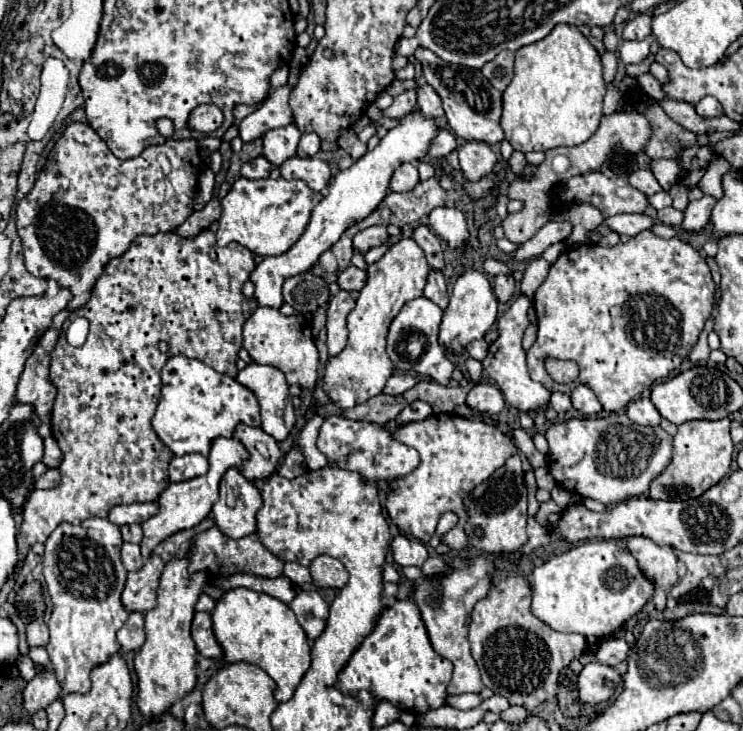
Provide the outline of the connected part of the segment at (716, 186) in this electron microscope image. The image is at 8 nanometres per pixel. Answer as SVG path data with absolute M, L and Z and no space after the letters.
M713 163L707 167L705 175L701 177L701 181L697 183L697 187L707 193L707 195L713 195L713 197L721 197L723 195L723 189L721 189L721 175L725 173L725 165L723 163Z

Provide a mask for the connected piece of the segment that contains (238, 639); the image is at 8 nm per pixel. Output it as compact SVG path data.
M239 587L227 591L215 603L211 617L217 643L223 649L223 659L219 665L249 663L263 669L277 683L273 691L275 701L289 701L311 665L311 647L307 643L307 635L289 605L265 593Z

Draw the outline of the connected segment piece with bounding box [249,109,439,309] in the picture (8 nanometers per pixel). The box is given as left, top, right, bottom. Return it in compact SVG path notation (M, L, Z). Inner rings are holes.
M419 109L407 113L397 127L389 129L389 133L379 141L379 145L373 151L367 151L361 159L357 159L349 169L339 171L333 181L327 187L327 195L321 199L321 203L313 209L311 221L305 229L305 233L299 237L299 241L283 255L277 257L265 257L251 273L251 281L255 285L255 299L261 307L273 307L279 309L283 305L281 287L285 279L295 277L299 273L307 273L313 265L317 265L319 257L331 249L339 237L345 233L347 227L363 221L367 215L371 215L379 203L385 199L389 189L389 179L395 169L403 161L421 161L429 153L431 141L437 137L439 125L437 119L425 117Z

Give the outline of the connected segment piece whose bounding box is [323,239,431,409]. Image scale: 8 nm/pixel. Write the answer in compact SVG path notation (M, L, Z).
M413 239L397 241L379 261L369 265L367 283L357 297L355 309L347 317L347 345L339 355L327 361L323 377L325 395L337 409L353 409L355 405L383 393L389 377L393 375L393 363L385 351L389 325L407 301L423 295L429 271L425 253Z

